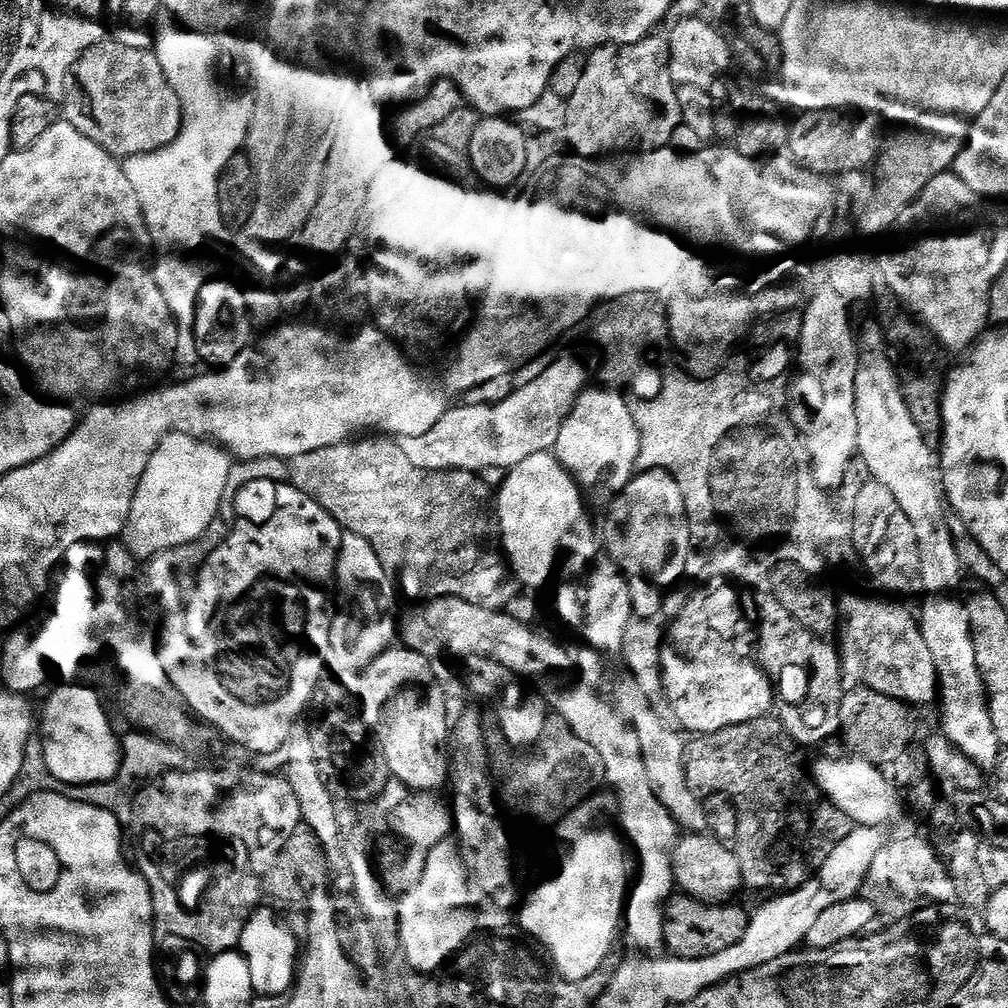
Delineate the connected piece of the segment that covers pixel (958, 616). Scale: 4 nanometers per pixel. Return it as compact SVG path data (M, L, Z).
M927 596L923 597L924 609L918 612L918 623L922 638L926 638L926 646L930 646L930 658L934 658L936 667L940 720L944 723L942 735L979 768L995 769L1002 745L990 718L984 677L976 665L972 628L968 625L965 601L955 600L952 596Z

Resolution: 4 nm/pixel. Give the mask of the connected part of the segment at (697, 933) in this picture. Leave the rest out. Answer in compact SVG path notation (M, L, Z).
M677 895L667 905L664 917L667 951L677 960L710 958L710 954L718 954L722 950L727 950L729 946L742 942L742 934L746 934L749 919L749 909L739 908L736 902L703 904L693 896Z

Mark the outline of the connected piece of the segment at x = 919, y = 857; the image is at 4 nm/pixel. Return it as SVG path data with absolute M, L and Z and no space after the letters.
M908 836L905 840L889 839L874 858L874 866L864 879L863 899L869 900L888 918L912 916L921 908L930 908L956 900L956 887L951 880L948 866L937 856L933 845L927 839L919 840Z

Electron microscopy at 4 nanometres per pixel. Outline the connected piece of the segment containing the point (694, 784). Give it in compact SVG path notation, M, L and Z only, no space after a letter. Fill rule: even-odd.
M776 718L751 720L738 726L730 726L708 736L696 736L687 741L685 750L685 776L688 788L696 797L722 794L736 804L738 810L738 834L734 851L742 866L744 888L752 892L772 890L774 894L792 892L811 880L820 867L834 854L834 846L852 833L853 822L842 814L816 787L813 777L800 761L798 745L784 730Z

